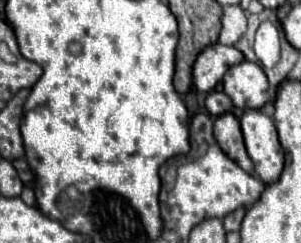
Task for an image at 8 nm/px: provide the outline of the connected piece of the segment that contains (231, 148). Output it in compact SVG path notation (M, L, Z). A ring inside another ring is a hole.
M222 114L214 120L214 138L228 158L232 158L244 172L256 176L252 160L248 158L246 148L244 148L240 122L234 114Z

